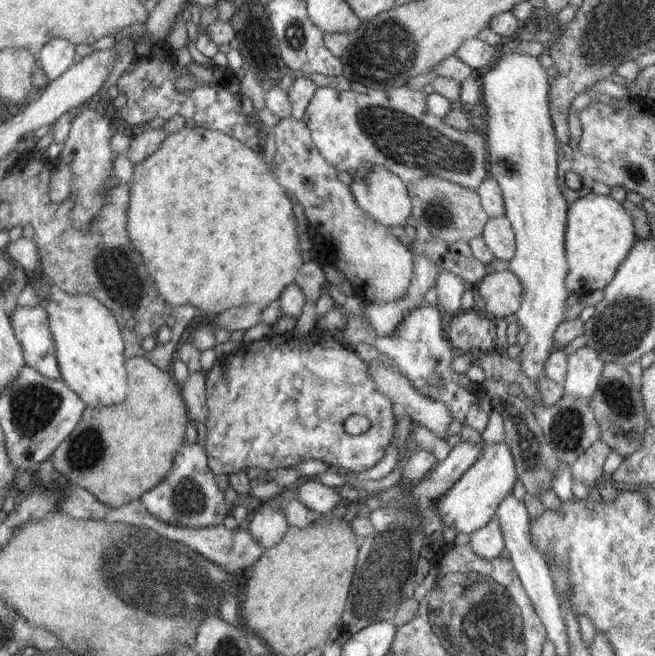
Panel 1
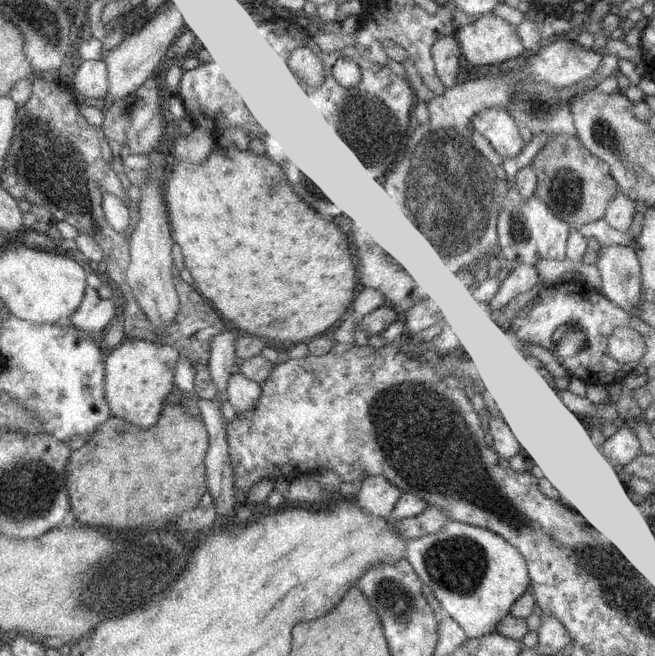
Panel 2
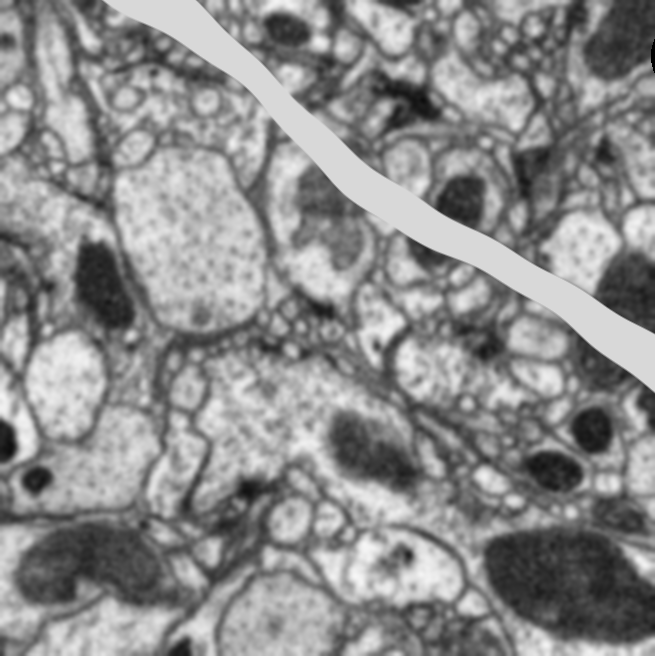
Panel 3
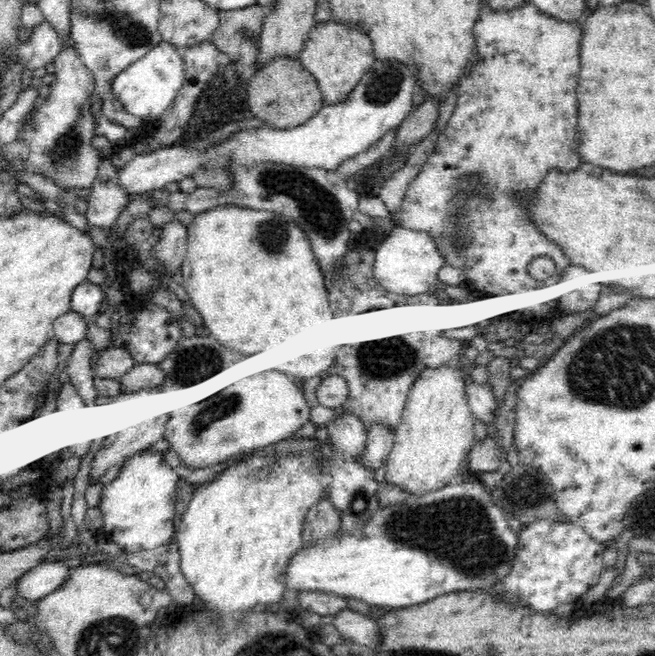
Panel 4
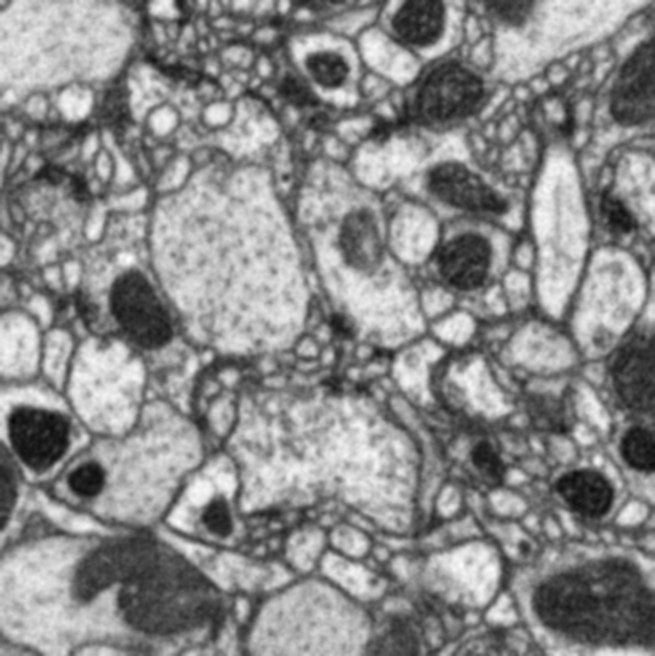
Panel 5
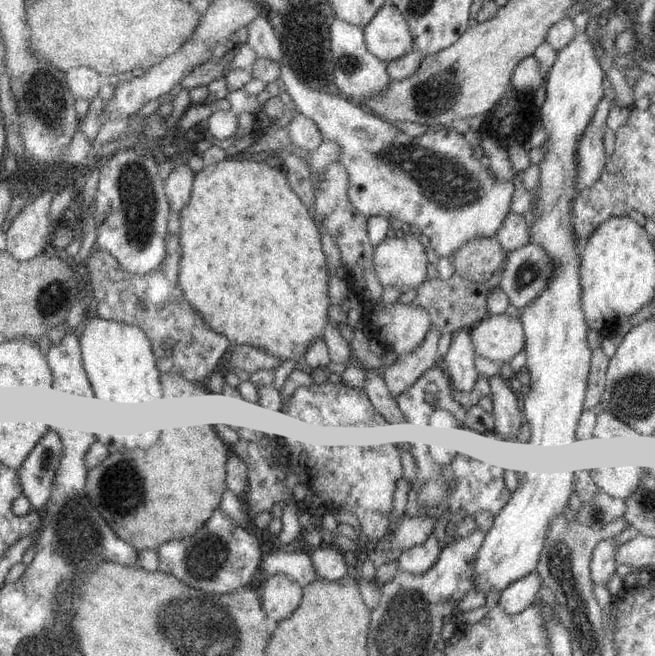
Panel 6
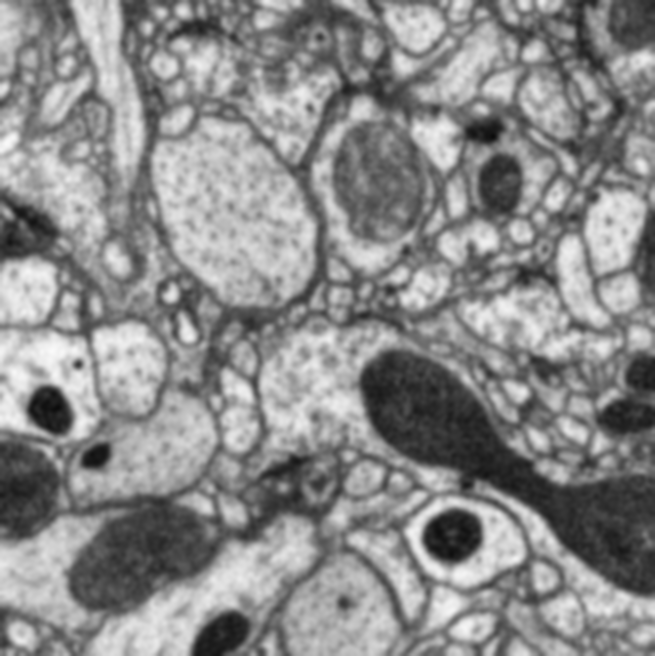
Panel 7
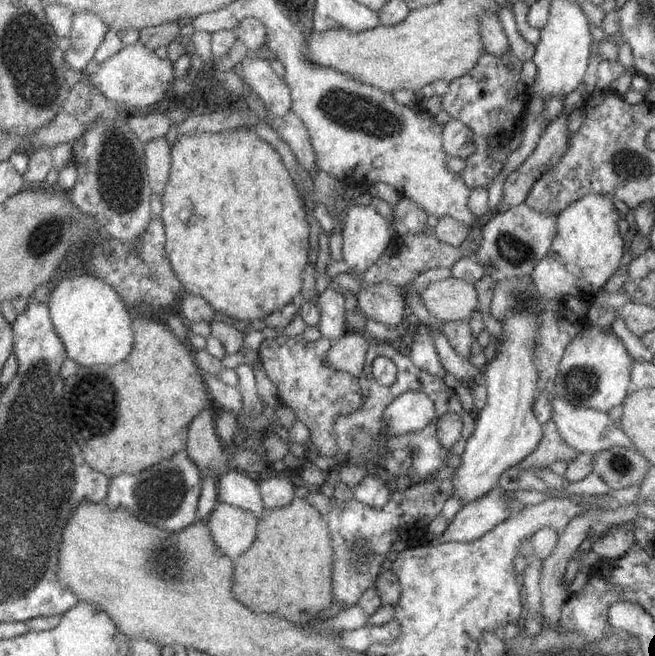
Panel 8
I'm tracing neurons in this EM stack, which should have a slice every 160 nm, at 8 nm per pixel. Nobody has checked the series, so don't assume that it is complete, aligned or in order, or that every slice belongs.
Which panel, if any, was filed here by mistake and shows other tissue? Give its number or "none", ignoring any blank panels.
4

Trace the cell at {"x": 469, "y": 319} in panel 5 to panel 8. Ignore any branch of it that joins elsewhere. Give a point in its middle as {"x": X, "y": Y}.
{"x": 423, "y": 354}

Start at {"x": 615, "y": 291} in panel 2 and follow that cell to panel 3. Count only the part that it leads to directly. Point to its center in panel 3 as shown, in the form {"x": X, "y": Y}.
{"x": 548, "y": 379}

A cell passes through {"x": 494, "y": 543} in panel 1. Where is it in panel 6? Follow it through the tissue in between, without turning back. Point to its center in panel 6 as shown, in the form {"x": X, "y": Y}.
{"x": 517, "y": 596}

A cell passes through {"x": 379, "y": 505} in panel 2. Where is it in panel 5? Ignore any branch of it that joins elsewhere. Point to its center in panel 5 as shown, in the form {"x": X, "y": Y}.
{"x": 304, "y": 544}

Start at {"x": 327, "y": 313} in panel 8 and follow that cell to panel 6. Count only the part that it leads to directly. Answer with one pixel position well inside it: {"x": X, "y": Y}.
{"x": 385, "y": 405}

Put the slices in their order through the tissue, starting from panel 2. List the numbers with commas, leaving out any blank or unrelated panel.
2, 7, 3, 5, 1, 6, 8

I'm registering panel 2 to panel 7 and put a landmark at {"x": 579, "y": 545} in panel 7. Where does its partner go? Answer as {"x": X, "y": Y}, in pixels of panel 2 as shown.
{"x": 588, "y": 592}

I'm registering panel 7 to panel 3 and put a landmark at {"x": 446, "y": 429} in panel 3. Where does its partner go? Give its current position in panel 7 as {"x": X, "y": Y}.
{"x": 511, "y": 384}

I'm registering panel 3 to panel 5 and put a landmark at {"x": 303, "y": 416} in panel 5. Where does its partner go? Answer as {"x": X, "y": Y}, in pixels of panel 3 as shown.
{"x": 277, "y": 393}

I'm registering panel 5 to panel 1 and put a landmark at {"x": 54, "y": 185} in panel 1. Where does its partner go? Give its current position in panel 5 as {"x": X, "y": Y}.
{"x": 91, "y": 225}

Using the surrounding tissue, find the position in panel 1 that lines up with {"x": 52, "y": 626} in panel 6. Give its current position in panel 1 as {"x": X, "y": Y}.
{"x": 26, "y": 587}

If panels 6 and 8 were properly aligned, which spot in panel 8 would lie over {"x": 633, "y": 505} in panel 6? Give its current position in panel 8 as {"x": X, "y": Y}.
{"x": 590, "y": 453}

